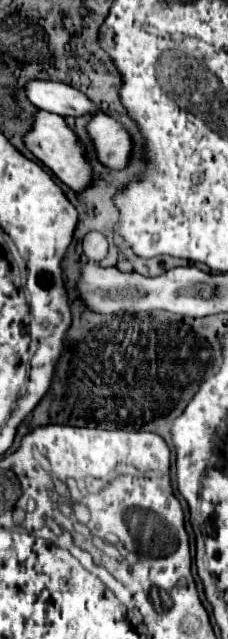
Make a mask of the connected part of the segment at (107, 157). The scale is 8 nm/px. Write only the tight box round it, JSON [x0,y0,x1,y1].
[86,113,132,169]

